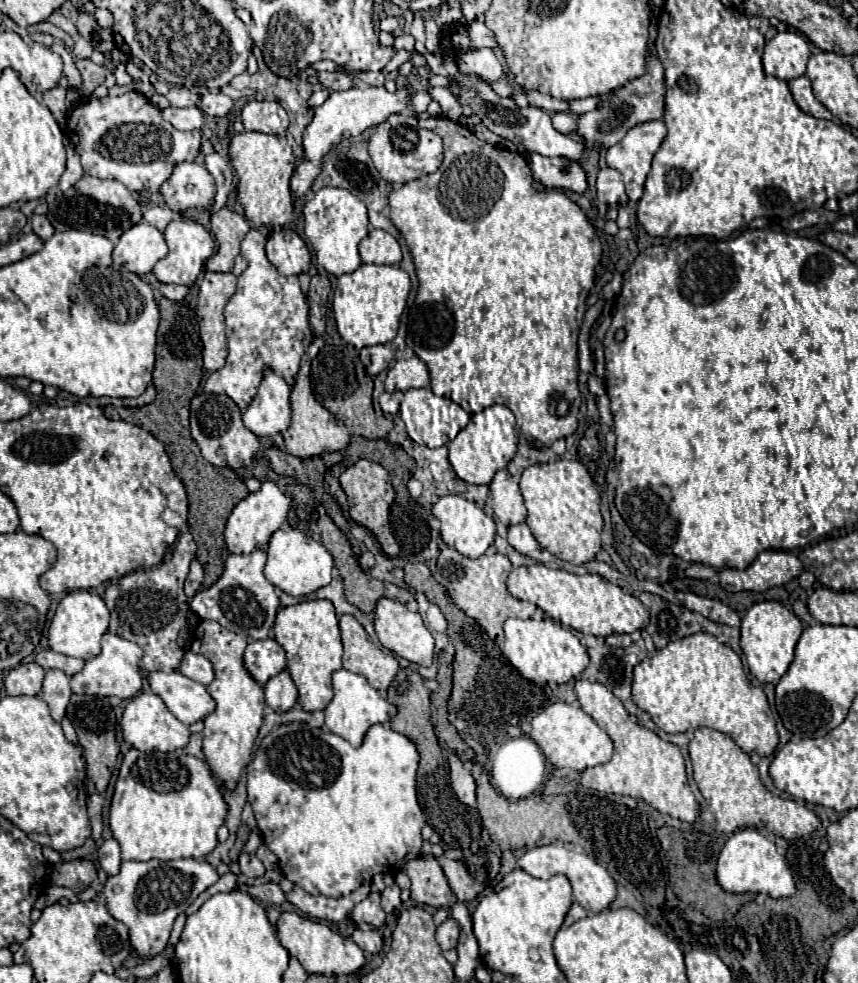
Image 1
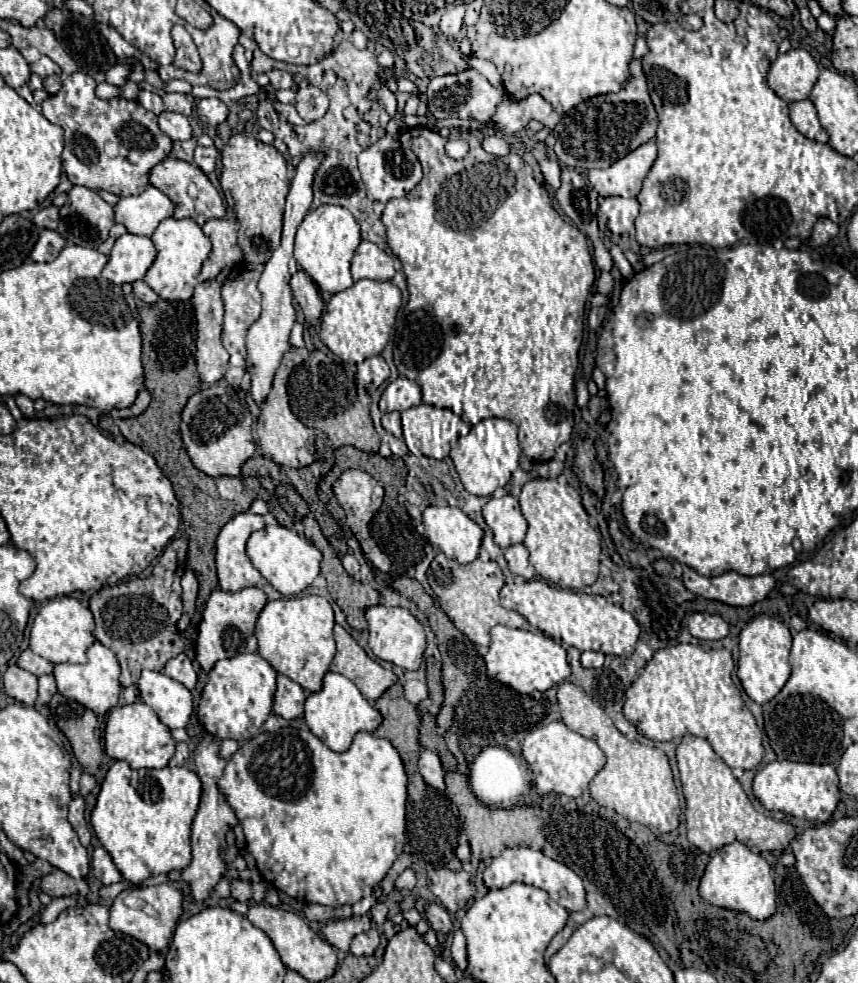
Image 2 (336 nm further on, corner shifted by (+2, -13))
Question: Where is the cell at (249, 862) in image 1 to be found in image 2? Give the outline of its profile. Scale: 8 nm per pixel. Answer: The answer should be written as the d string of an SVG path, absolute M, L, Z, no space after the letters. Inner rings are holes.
M232 880L232 882L230 882L230 890L232 890L232 898L236 898L238 902L248 904L248 902L252 900L252 890L250 890L250 886L248 886L246 882L242 882L242 880Z

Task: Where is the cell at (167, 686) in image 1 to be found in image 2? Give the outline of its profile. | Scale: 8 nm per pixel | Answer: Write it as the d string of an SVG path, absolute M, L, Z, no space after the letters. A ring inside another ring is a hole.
M142 670L138 680L140 700L146 702L170 730L186 728L192 714L192 694L162 672Z

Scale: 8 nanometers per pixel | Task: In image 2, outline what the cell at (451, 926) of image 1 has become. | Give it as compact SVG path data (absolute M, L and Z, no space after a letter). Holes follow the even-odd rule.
M426 904L424 906L424 912L426 912L426 920L430 922L430 926L436 930L436 932L446 932L450 934L450 928L452 928L452 922L450 922L450 916L446 912L444 906L440 904Z

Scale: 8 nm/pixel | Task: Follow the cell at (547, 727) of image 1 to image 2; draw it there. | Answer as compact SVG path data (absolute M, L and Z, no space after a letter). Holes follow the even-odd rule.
M552 722L532 728L526 740L522 742L522 756L526 758L534 774L534 788L538 794L556 792L570 798L582 796L590 780L606 762L604 752L598 748L594 740L584 738L578 732L570 730L564 722Z

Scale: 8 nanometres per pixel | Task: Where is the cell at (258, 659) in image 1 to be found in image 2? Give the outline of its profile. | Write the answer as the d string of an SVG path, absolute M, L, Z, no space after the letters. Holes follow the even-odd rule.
M238 654L234 658L218 660L208 672L208 682L198 702L198 718L206 732L220 740L250 740L272 714L274 692L276 670L260 654Z

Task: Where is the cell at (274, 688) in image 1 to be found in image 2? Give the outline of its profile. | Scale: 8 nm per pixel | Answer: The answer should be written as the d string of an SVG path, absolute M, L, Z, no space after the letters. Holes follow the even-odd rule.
M278 674L278 690L274 696L274 714L282 716L286 720L300 718L304 714L304 700L306 700L304 688L298 682L294 682L292 678Z

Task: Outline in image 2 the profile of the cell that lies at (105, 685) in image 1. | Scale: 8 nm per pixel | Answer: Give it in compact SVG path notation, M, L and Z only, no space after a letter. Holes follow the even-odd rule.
M94 642L88 652L88 662L84 666L80 664L56 664L54 666L54 678L56 678L56 686L58 692L66 698L72 698L76 702L80 702L82 706L90 708L94 714L104 716L110 708L114 708L118 704L118 696L120 696L120 666L116 660L116 654L102 646L100 642Z

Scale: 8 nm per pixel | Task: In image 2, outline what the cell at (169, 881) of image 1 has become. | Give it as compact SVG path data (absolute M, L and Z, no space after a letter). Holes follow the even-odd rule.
M168 884L160 886L148 886L142 890L124 890L120 896L116 896L112 908L110 908L110 928L120 930L124 934L130 934L150 946L150 950L164 950L172 938L174 924L178 922L178 916L182 914L182 900L184 894L180 890L170 888ZM132 896L142 900L142 908L132 906Z

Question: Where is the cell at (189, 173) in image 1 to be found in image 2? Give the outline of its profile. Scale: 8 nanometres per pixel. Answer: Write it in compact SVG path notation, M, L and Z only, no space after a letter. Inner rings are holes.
M164 158L160 164L156 164L152 168L148 180L150 180L152 186L156 186L160 192L164 192L172 200L172 204L176 208L174 218L192 218L200 226L206 220L224 218L226 208L224 208L220 192L212 186L208 176L202 170L198 170L196 164L184 162L184 160L178 160L178 158Z

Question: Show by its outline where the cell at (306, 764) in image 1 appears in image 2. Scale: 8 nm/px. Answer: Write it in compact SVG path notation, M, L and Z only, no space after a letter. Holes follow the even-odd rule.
M288 726L288 728L280 728L276 732L260 732L252 740L244 742L244 746L240 746L240 750L228 760L224 776L218 782L218 788L224 794L230 808L236 812L238 822L242 824L242 830L246 836L246 848L254 856L256 866L258 866L260 874L264 876L264 880L268 880L278 890L282 890L288 896L292 896L300 902L306 902L306 904L314 902L314 904L322 904L322 906L344 906L344 904L354 904L354 902L362 900L362 896L366 892L370 892L370 888L374 888L386 876L386 872L390 870L394 860L402 854L402 848L406 842L406 834L404 834L404 830L406 830L406 784L408 784L408 780L406 780L406 772L404 772L400 754L384 738L376 738L368 732L358 732L354 736L352 746L346 752L338 754L338 752L332 752L328 746L324 746L308 730L308 726L302 726L302 728Z

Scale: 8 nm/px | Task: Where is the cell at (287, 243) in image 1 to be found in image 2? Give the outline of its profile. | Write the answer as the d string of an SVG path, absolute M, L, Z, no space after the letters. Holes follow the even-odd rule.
M298 270L290 280L290 288L292 288L296 302L300 304L302 312L304 312L306 324L308 326L318 324L322 310L324 310L324 302L322 302L322 296L320 296L316 284L306 276L304 270Z

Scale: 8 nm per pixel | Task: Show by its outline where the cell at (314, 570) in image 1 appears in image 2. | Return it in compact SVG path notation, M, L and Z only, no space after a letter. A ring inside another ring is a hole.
M268 524L262 530L250 534L246 542L246 554L254 564L254 568L284 596L300 594L320 574L320 562L322 562L320 550L312 546L306 538L298 536L296 532L290 532L280 524L276 526Z

